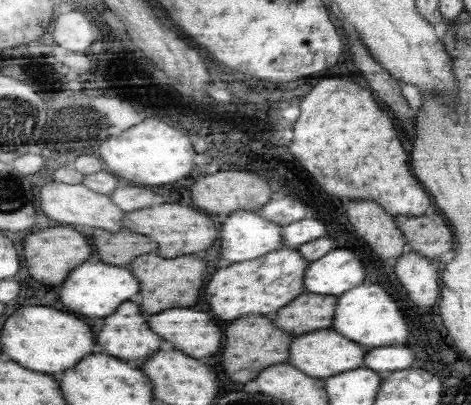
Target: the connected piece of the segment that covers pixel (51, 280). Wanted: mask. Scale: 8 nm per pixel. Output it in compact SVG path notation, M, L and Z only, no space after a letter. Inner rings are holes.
M55 226L55 228L43 228L35 234L29 234L23 240L23 258L27 258L27 266L29 266L29 274L43 282L43 284L63 284L63 280L69 276L69 272L73 268L78 268L80 264L87 262L91 256L91 244L87 242L87 238L69 228L69 226Z

